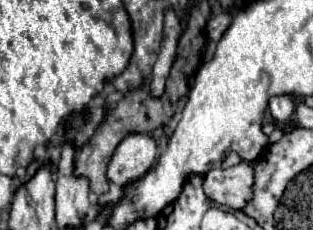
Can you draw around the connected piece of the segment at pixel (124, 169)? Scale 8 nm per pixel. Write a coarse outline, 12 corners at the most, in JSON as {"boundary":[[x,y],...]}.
{"boundary":[[130,133],[118,143],[106,177],[122,187],[152,167],[158,145]]}

